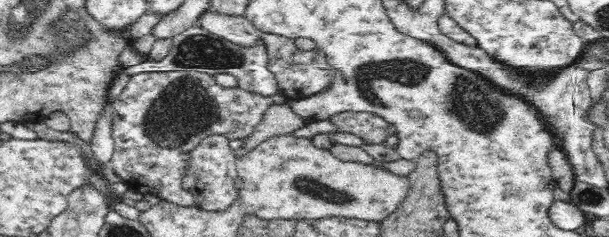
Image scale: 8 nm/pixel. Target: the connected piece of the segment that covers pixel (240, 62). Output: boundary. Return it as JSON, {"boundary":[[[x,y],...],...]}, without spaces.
{"boundary":[[[196,25],[175,35],[171,40],[172,45],[169,54],[162,61],[152,61],[144,58],[137,65],[123,67],[121,73],[132,76],[138,73],[170,72],[170,70],[193,68],[212,76],[221,73],[234,76],[237,79],[237,86],[245,89],[246,92],[262,94],[264,97],[280,94],[276,76],[268,67],[268,52],[262,39],[256,41],[252,47],[242,47]]]}

